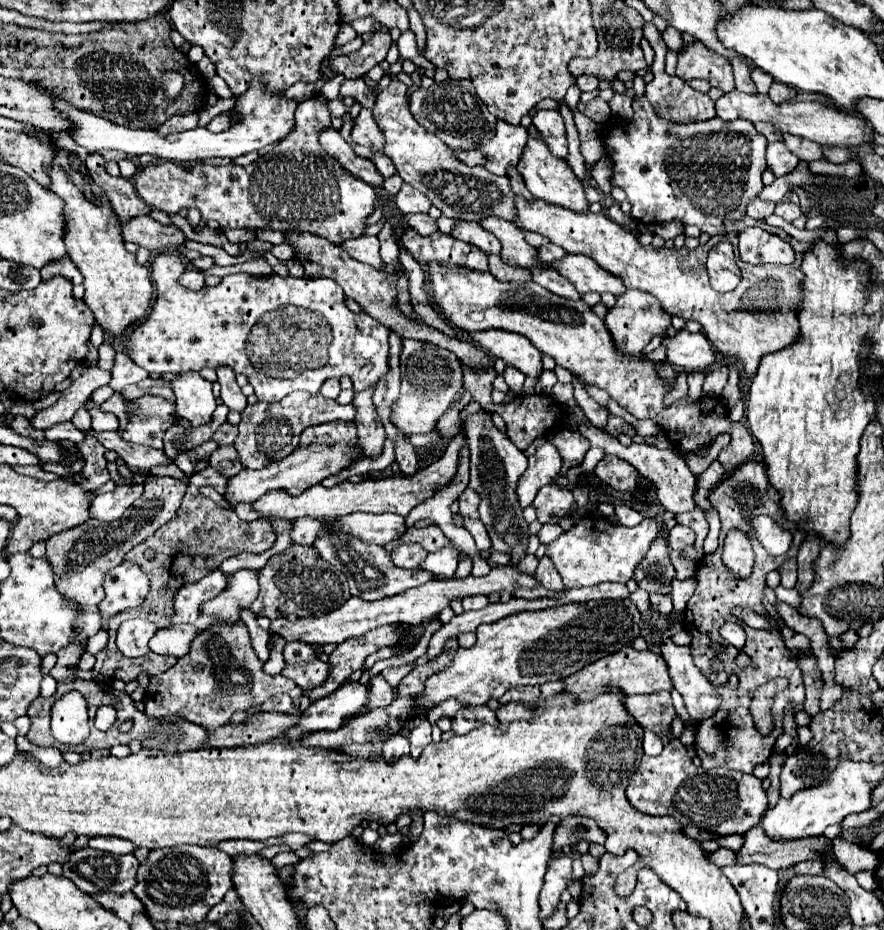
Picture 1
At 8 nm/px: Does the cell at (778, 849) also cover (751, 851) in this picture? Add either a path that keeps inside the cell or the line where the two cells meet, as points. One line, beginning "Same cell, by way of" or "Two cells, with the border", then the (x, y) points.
Same cell, by way of (751, 850)

